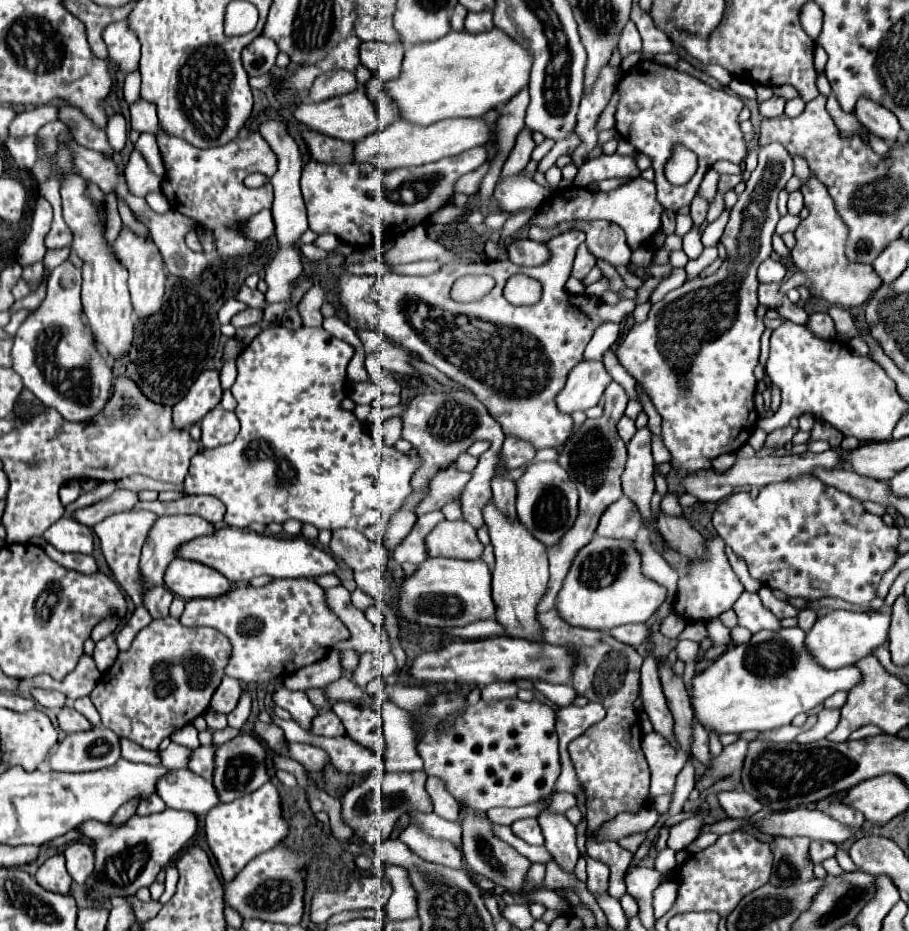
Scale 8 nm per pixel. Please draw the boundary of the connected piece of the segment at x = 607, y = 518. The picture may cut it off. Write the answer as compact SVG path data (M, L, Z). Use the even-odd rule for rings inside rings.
M620 498L614 504L610 504L606 508L606 512L600 518L598 536L604 538L634 538L638 534L638 530L642 528L640 522L640 514L636 514L636 506L632 506L632 502L628 502L628 498Z

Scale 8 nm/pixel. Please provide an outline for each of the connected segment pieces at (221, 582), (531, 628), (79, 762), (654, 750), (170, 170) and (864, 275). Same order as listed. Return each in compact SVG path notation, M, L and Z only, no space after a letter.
M176 558L176 562L168 566L164 584L184 600L222 596L232 588L232 582L218 570L186 558Z
M492 500L482 508L482 516L496 556L492 572L492 598L496 602L496 620L506 628L508 636L540 642L542 638L540 628L536 626L536 606L544 596L548 584L546 546L538 542L522 522L512 520L502 510L498 510Z
M98 726L90 732L68 734L50 754L50 768L56 772L90 772L116 764L120 740L112 730Z
M655 731L643 736L641 748L652 772L648 798L654 800L656 796L672 794L674 780L682 770L688 754L672 750L672 746L668 746L668 742L664 742L664 738L660 738L660 734Z
M158 126L156 140L166 168L166 176L162 180L162 194L168 198L172 210L194 220L200 228L204 226L204 230L214 236L216 252L222 258L244 258L256 254L260 242L246 238L236 228L240 222L246 222L260 210L272 206L274 194L270 182L260 188L248 188L244 184L244 178L248 174L262 172L264 176L272 178L278 170L278 158L268 146L268 142L264 142L258 132L242 128L238 136L228 144L200 150L184 142L182 138L168 134L166 130L162 130L162 126Z
M812 176L802 186L802 194L804 194L804 206L810 210L810 214L796 228L796 246L792 248L792 260L798 270L786 282L780 284L780 290L786 294L798 284L806 284L806 288L814 296L824 298L830 304L844 308L862 306L882 286L880 276L874 272L870 264L848 262L848 258L844 256L846 226L840 220L826 186L818 182L816 176Z

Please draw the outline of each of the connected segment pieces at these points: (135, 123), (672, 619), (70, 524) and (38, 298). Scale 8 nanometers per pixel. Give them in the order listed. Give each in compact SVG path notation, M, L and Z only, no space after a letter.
M138 98L138 102L134 102L130 106L132 130L138 132L154 132L156 134L156 124L158 124L158 116L156 116L156 106L144 98Z
M670 614L668 618L664 618L660 632L662 632L664 636L668 636L668 638L678 638L678 636L680 636L680 632L684 630L684 626L686 626L686 624L682 622L682 618L680 618L680 616Z
M62 516L44 532L46 542L62 552L82 552L92 554L94 538L88 526L76 522L72 516Z
M44 280L44 282L40 284L38 292L34 292L34 294L30 294L28 298L24 298L24 300L20 300L20 302L16 302L16 304L13 304L11 307L11 311L14 313L24 308L38 308L38 306L42 304L44 296L46 296L46 280Z

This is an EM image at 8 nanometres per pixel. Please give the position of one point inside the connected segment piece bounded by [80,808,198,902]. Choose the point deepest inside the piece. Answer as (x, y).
(127, 857)

